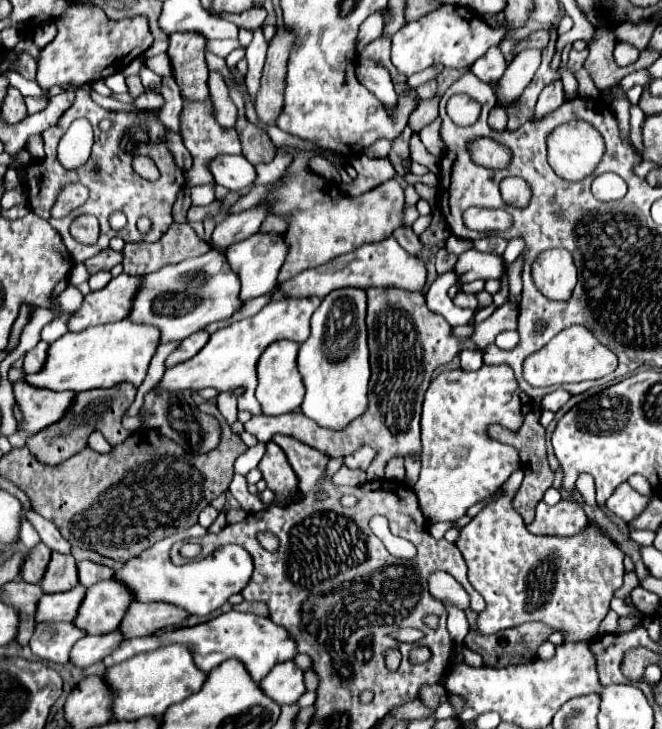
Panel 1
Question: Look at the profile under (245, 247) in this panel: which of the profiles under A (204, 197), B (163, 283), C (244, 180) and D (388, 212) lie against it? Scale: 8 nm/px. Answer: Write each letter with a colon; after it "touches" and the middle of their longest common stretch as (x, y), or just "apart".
A: apart
B: touches (237, 276)
C: apart
D: touches (285, 258)

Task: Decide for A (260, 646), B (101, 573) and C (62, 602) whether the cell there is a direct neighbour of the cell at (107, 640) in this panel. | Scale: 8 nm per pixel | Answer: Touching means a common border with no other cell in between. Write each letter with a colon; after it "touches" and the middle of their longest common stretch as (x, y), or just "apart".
A: touches (114, 650)
B: apart
C: apart

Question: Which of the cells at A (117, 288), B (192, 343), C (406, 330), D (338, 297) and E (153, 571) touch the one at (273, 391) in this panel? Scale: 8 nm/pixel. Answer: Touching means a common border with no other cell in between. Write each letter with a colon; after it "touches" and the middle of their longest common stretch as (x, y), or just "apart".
A: apart
B: apart
C: touches (280, 414)
D: touches (299, 375)
E: apart

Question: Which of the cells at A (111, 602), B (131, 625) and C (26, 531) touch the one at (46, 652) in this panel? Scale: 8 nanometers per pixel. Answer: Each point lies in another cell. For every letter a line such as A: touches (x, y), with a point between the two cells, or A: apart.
A: touches (79, 627)
B: apart
C: apart

